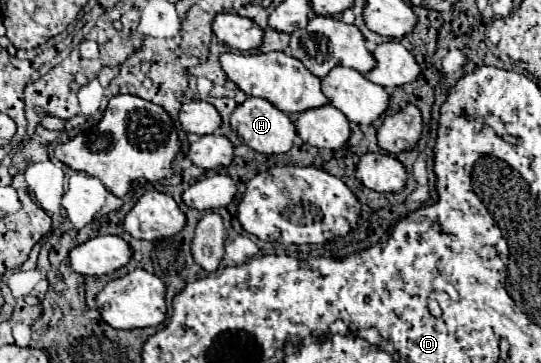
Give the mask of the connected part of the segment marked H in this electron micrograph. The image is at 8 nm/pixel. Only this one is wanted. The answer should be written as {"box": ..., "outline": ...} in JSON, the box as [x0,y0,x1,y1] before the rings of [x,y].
{"box":[232,97,296,155],"outline":[[[250,97],[248,101],[244,101],[242,105],[238,105],[232,113],[232,129],[240,135],[240,139],[252,147],[258,153],[266,153],[266,155],[278,155],[278,153],[286,153],[292,149],[294,137],[296,137],[296,129],[294,123],[290,119],[290,115],[282,113],[278,107],[274,107],[270,101],[260,99],[260,97]]]}

